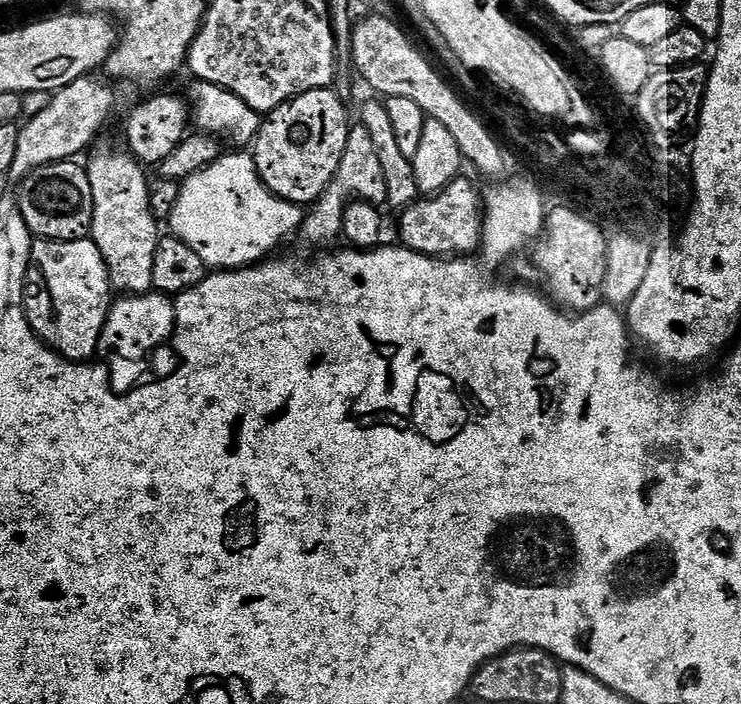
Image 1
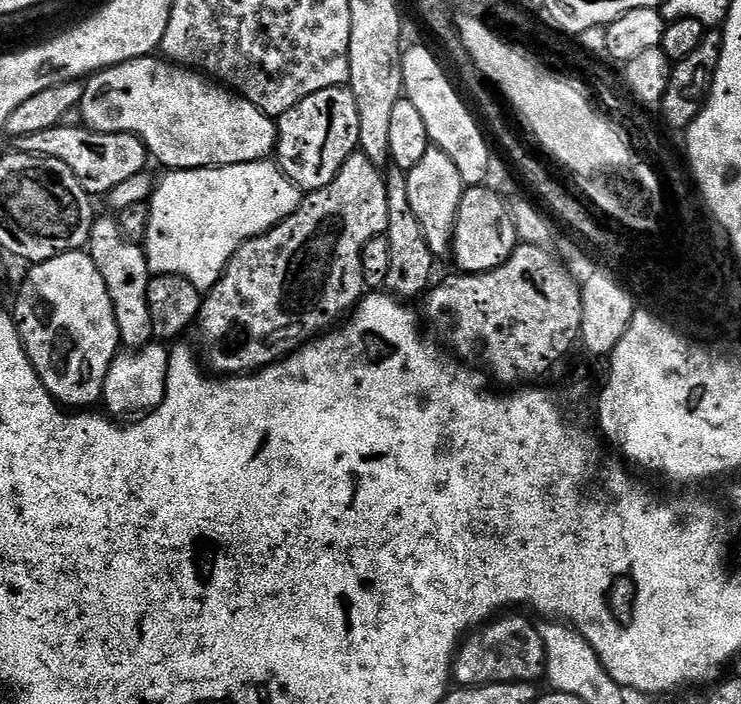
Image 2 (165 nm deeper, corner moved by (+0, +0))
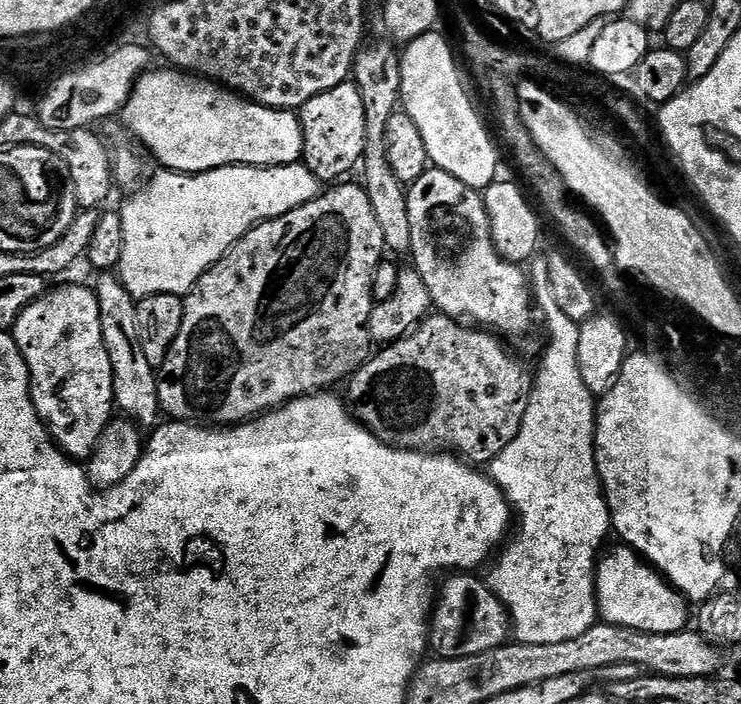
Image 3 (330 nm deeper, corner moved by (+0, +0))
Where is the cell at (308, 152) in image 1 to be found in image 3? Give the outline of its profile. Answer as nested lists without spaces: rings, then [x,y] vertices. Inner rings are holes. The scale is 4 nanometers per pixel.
[[[345,82],[326,90],[299,109],[300,125],[304,131],[303,163],[324,182],[336,182],[364,158],[366,146],[366,110],[360,87]],[[340,176],[340,177],[339,177]],[[332,180],[332,181],[328,181]]]

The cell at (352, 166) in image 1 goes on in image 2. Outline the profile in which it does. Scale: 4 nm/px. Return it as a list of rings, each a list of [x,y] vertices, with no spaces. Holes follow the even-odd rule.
[[[362,151],[353,152],[329,184],[316,192],[307,193],[301,199],[297,212],[268,232],[247,240],[230,258],[220,281],[206,293],[200,306],[198,356],[203,367],[220,378],[258,372],[287,356],[289,346],[307,342],[339,325],[366,292],[360,257],[362,250],[366,242],[387,233],[389,218],[386,176],[381,165],[370,162]],[[244,336],[252,340],[265,340],[272,345],[251,344]]]

